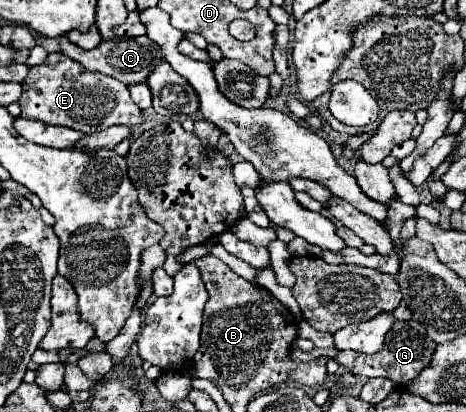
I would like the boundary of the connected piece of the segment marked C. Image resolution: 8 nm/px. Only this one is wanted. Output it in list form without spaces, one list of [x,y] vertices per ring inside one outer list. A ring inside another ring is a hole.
[[[66,36],[60,38],[60,50],[62,54],[66,54],[68,58],[80,62],[84,68],[92,70],[92,72],[102,72],[108,76],[114,76],[116,80],[124,82],[124,84],[138,84],[138,82],[146,82],[148,74],[152,72],[152,68],[162,60],[158,46],[148,38],[148,36],[138,36],[138,38],[114,38],[114,40],[102,40],[94,50],[82,50],[76,44],[72,44],[70,40],[66,40]]]

